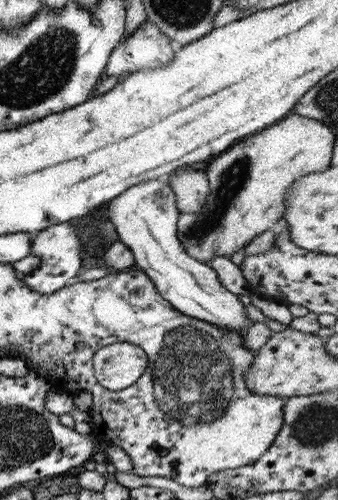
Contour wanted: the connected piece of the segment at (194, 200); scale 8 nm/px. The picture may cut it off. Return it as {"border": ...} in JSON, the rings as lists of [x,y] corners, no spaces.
{"border":[[[182,166],[167,177],[174,191],[176,204],[181,213],[201,212],[210,194],[209,180],[204,170]]]}

